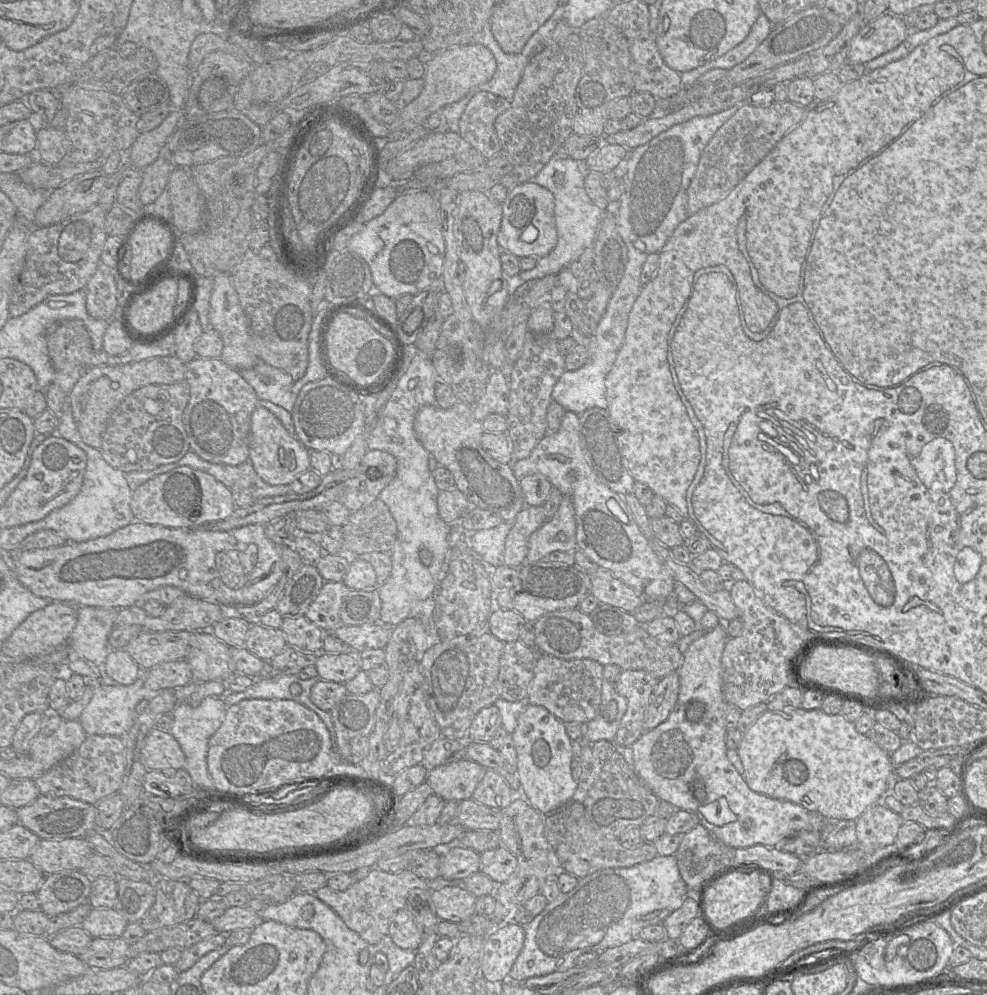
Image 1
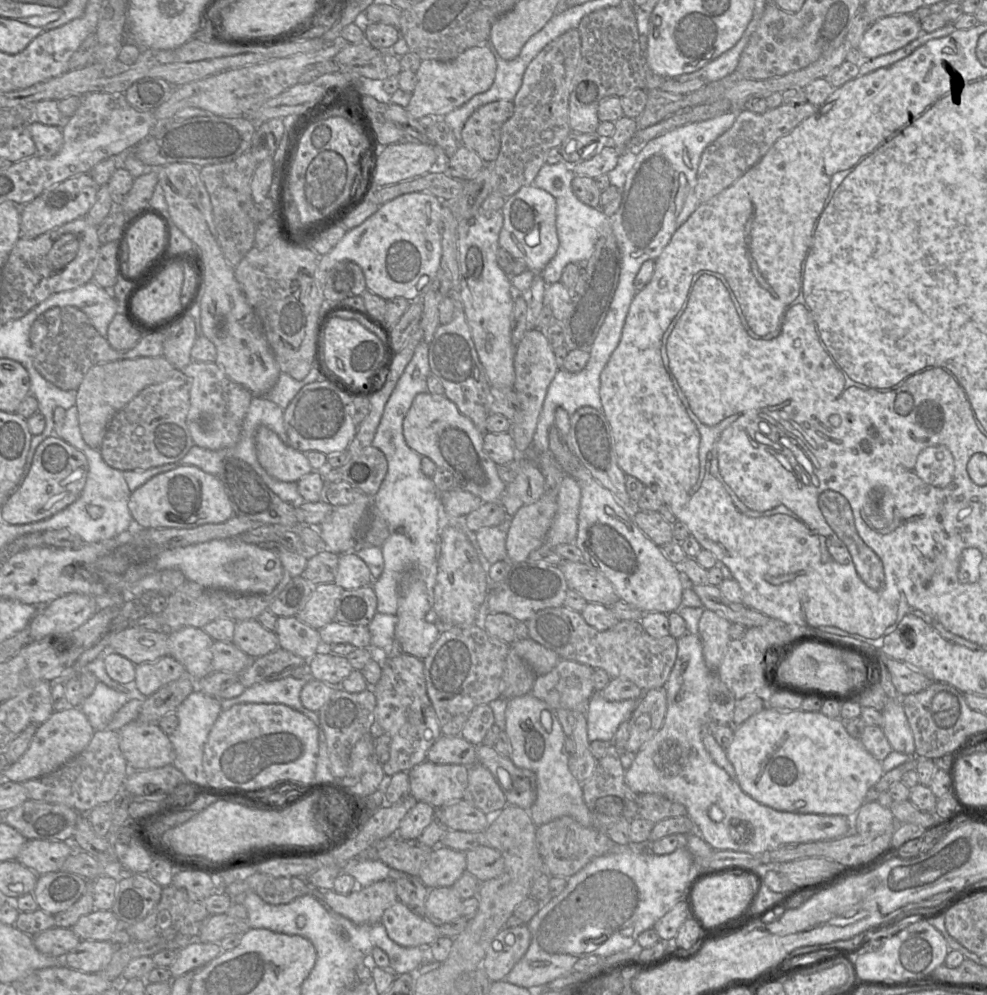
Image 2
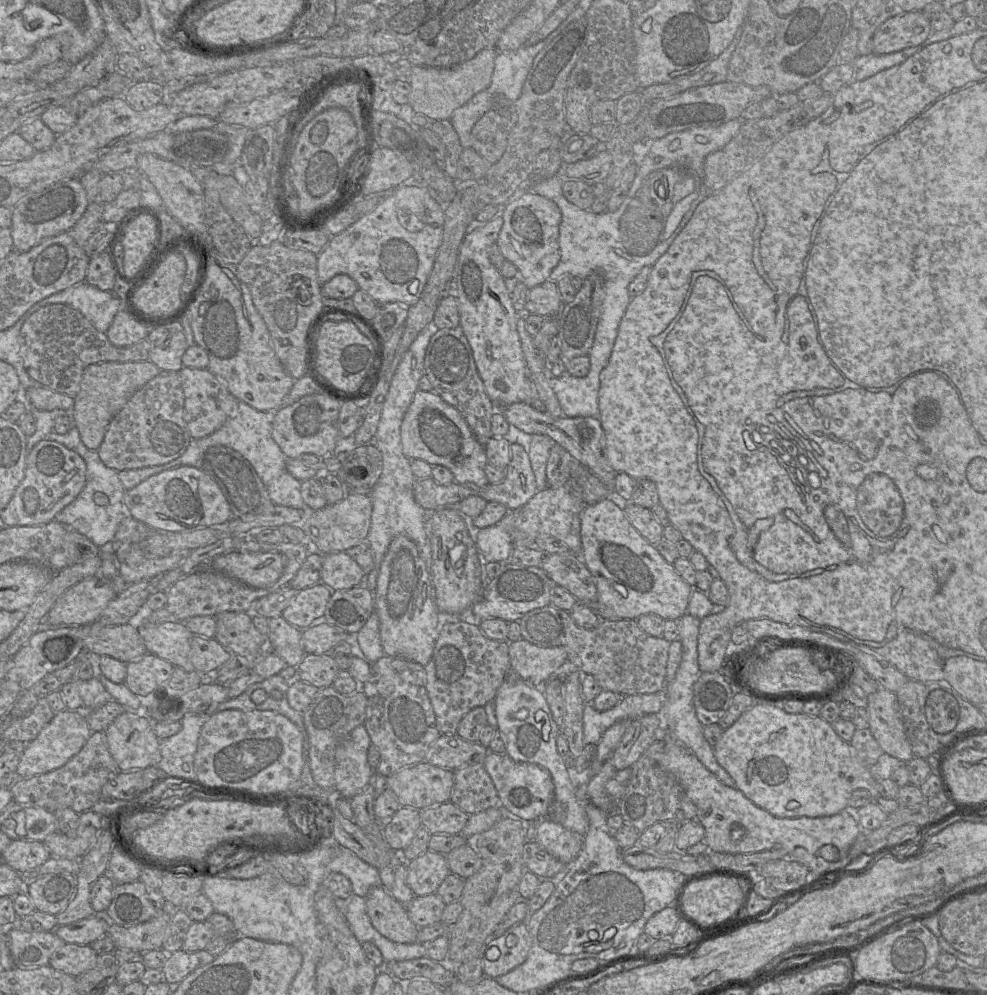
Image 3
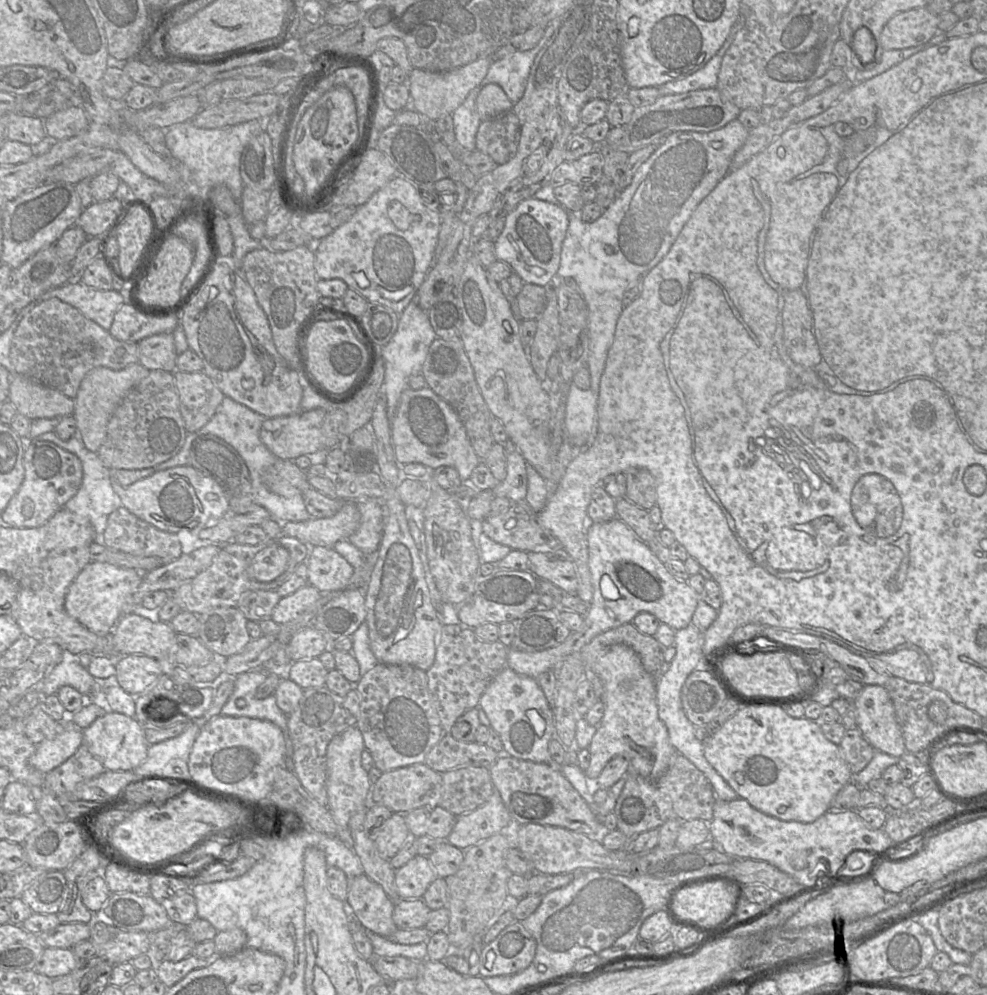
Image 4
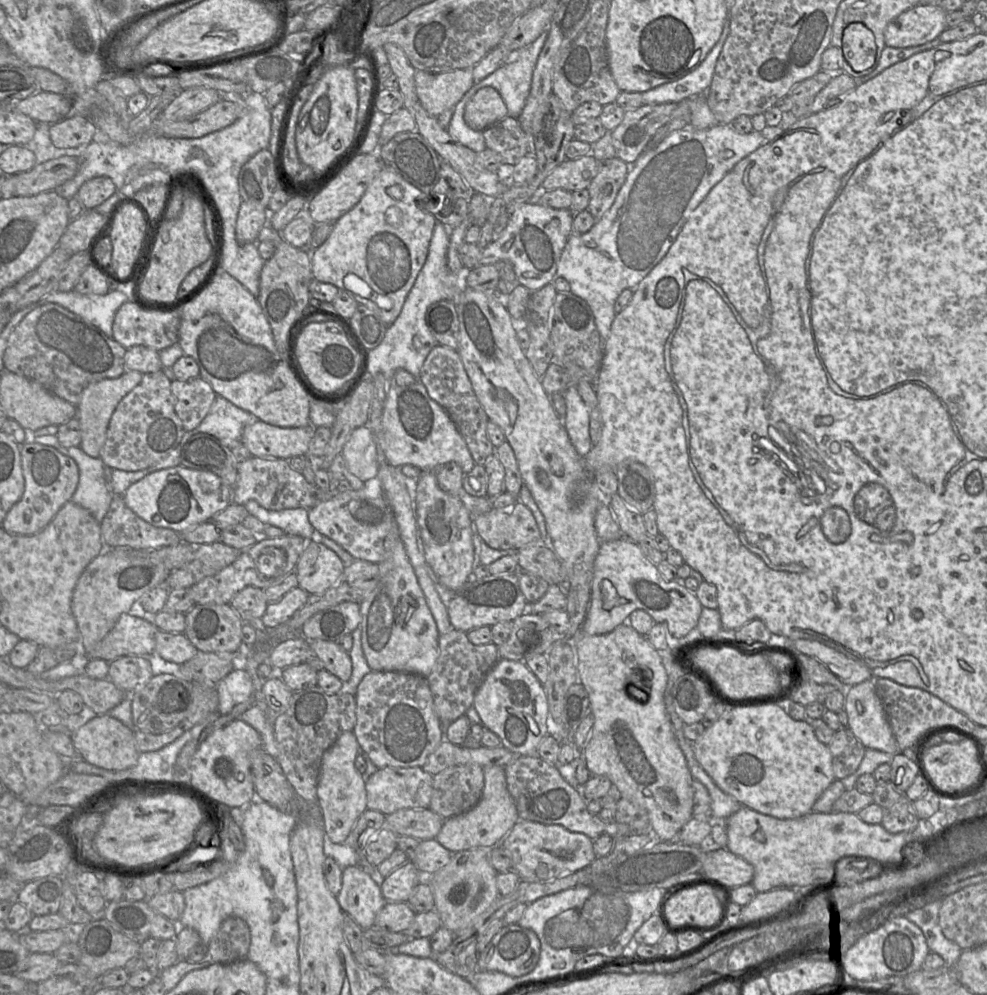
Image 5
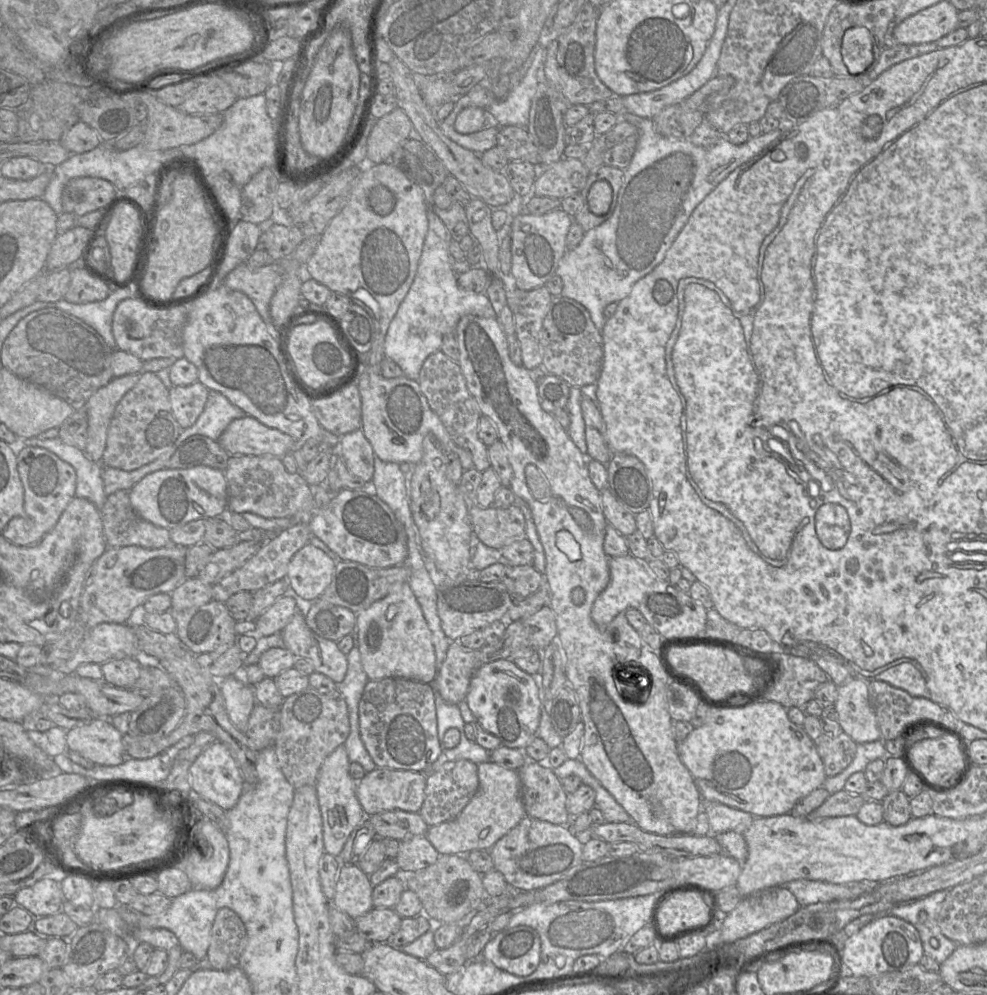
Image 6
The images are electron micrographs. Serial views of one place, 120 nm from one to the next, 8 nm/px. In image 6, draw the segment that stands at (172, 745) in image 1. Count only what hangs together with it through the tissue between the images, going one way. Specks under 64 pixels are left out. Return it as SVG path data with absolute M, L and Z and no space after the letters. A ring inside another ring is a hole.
M103 717L66 731L67 749L78 752L96 765L114 766L126 759L122 738L109 718Z

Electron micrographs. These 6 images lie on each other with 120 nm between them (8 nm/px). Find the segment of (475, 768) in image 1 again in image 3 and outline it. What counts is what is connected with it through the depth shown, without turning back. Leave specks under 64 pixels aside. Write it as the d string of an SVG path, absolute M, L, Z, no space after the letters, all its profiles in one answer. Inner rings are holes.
M422 761L387 777L386 786L397 796L401 806L426 809L450 800L454 785L454 771Z

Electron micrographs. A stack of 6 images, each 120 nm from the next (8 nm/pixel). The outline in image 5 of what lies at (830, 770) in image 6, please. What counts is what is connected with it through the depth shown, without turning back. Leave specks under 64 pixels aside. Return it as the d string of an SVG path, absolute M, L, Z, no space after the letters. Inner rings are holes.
M842 727L836 731L828 747L832 754L833 770L837 780L852 775L859 768L866 751L866 747L851 729Z

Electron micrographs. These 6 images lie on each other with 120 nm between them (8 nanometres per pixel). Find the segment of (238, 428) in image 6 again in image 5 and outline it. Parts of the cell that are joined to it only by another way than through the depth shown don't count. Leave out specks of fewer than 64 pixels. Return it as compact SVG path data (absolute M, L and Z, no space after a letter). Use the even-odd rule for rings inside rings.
M261 420L247 424L242 432L242 443L252 456L289 460L306 456L315 427L279 427Z

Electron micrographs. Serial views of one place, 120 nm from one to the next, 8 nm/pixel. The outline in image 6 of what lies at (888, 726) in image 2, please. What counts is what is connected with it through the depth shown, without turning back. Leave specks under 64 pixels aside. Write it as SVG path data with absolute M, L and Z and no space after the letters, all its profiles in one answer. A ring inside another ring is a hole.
M857 676L838 687L835 709L842 731L857 744L881 740L881 731L869 703L868 683Z

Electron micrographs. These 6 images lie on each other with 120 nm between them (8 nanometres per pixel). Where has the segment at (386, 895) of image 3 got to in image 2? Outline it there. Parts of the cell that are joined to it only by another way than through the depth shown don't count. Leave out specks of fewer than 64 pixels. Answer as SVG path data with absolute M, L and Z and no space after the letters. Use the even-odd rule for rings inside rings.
M397 900L383 913L381 923L391 940L403 947L429 947L440 936L439 926Z

